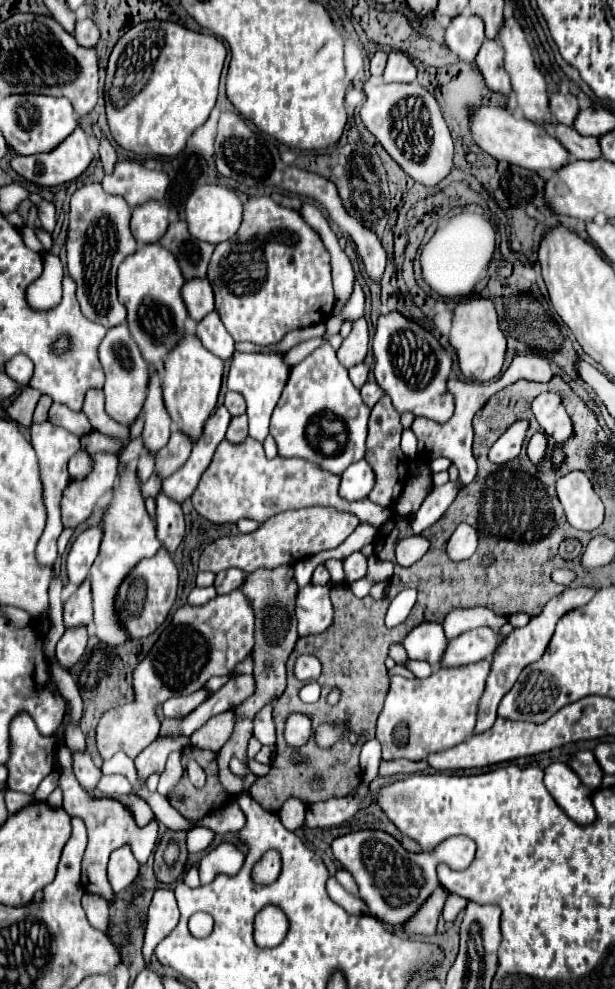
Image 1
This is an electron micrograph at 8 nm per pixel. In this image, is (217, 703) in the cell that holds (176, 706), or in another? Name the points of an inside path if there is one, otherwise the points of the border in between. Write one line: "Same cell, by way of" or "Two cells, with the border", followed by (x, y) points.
Two cells, with the border (163, 718), (184, 719), (187, 715), (190, 715), (190, 712), (194, 711), (194, 708), (197, 708), (199, 705), (202, 705), (212, 694)

